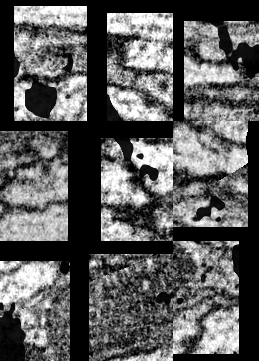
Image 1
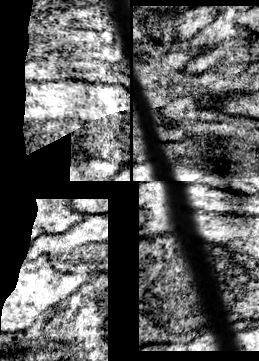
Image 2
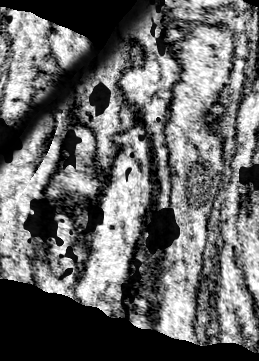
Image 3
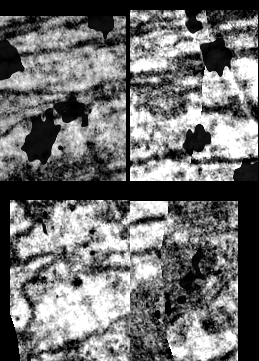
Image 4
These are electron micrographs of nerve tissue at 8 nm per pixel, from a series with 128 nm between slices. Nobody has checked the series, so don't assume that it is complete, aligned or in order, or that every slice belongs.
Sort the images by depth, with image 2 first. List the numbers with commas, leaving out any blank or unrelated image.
2, 1, 4, 3

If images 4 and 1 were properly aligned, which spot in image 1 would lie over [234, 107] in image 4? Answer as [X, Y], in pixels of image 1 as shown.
[180, 144]

